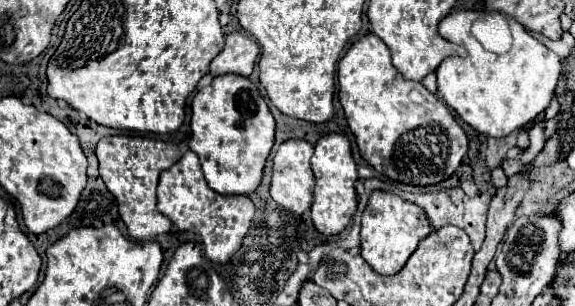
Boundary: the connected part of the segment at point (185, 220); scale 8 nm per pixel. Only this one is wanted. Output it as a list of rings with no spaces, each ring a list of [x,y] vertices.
[[[187,150],[171,168],[163,170],[157,188],[157,208],[169,216],[179,230],[199,234],[203,240],[205,256],[213,262],[227,262],[241,248],[255,214],[255,204],[249,196],[215,194],[215,190],[211,190],[203,178],[199,156],[191,150]]]

